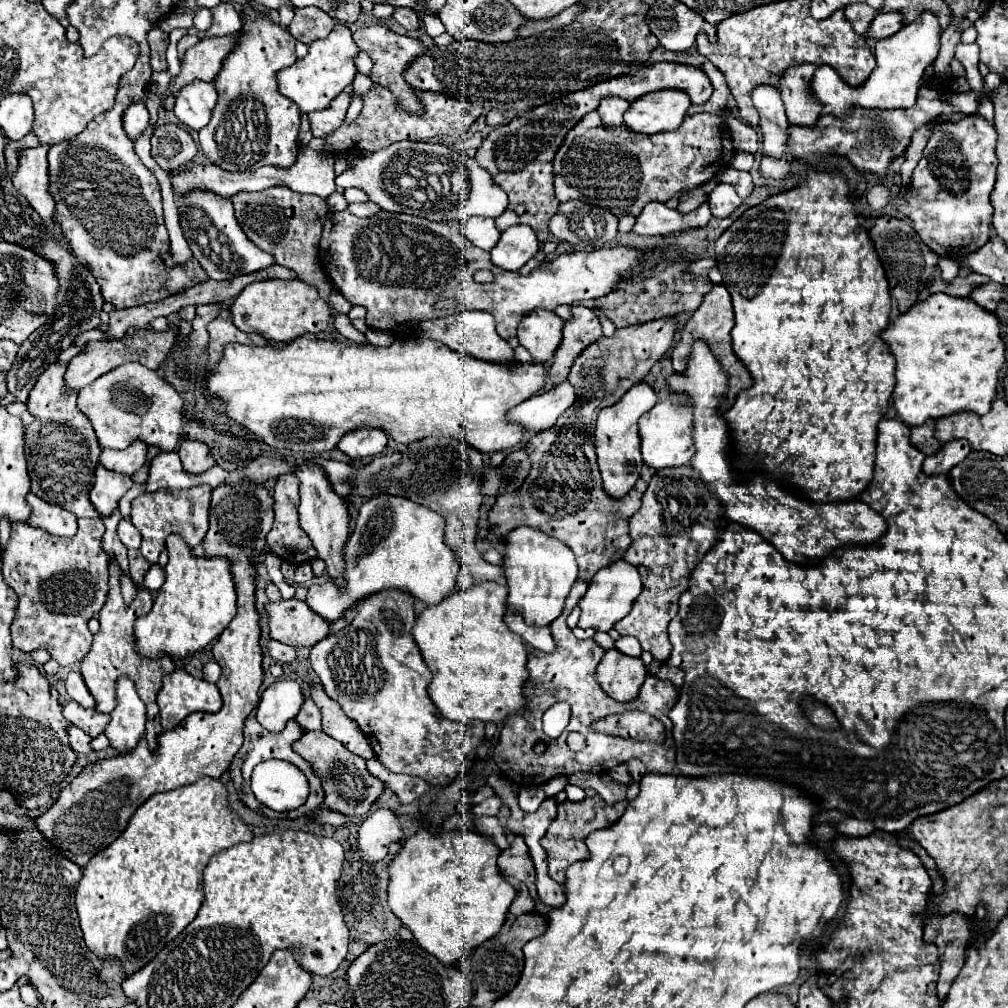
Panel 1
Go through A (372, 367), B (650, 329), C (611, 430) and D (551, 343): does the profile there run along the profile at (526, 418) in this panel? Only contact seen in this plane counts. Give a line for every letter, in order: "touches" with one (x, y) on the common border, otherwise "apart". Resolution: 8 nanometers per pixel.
A: touches (516, 405)
B: touches (565, 410)
C: apart
D: apart

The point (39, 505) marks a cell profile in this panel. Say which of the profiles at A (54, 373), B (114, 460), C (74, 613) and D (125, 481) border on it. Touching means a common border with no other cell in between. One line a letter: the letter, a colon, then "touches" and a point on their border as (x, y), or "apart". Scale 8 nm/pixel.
A: touches (54, 504)
B: apart
C: touches (52, 533)
D: apart

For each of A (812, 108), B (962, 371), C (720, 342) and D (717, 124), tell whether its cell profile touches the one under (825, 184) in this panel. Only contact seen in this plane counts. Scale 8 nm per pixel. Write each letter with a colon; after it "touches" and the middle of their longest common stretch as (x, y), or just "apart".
A: apart
B: touches (893, 357)
C: touches (732, 345)
D: apart

